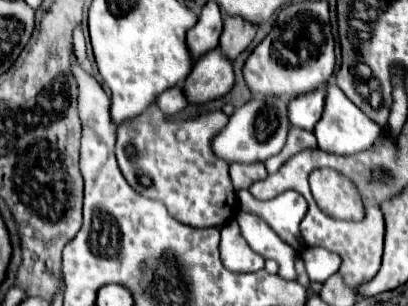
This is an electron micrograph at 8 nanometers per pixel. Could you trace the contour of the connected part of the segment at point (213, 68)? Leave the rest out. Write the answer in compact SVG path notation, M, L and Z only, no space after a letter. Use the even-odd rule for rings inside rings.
M209 50L195 62L183 88L191 104L201 104L225 96L233 84L235 72L231 60L221 50Z

